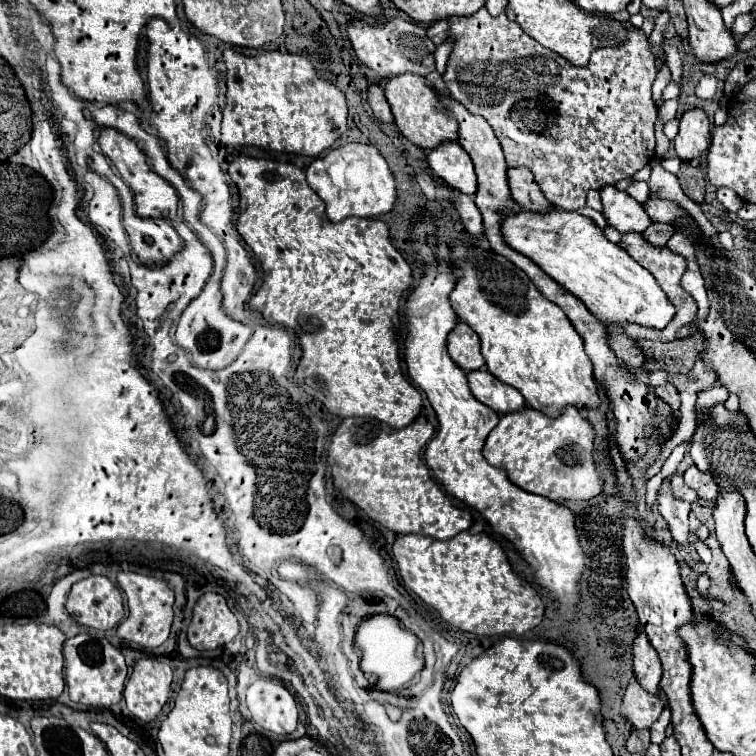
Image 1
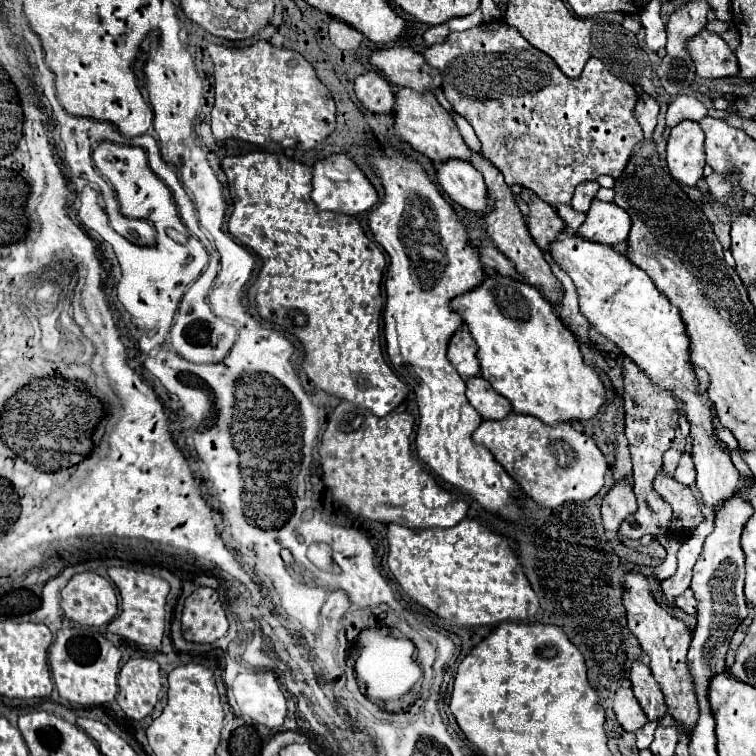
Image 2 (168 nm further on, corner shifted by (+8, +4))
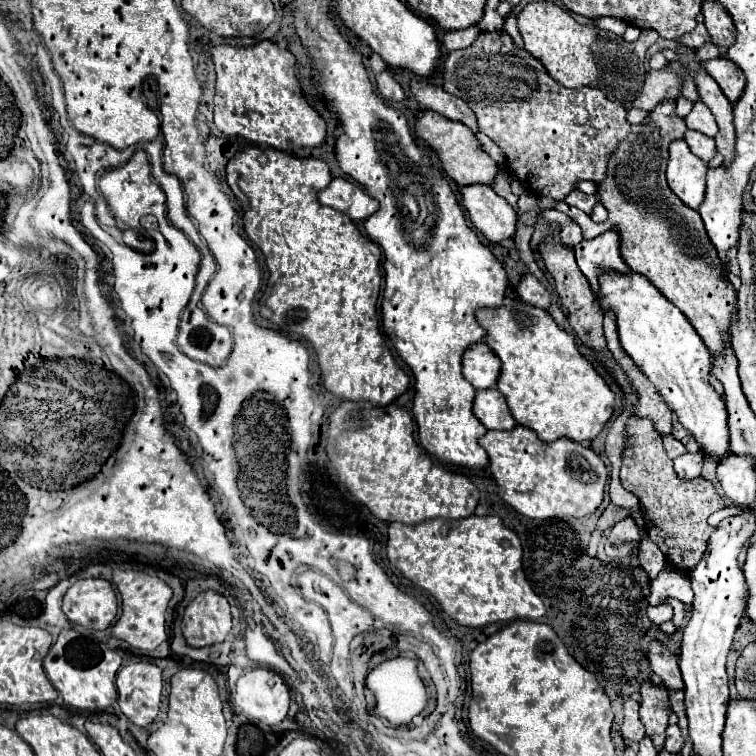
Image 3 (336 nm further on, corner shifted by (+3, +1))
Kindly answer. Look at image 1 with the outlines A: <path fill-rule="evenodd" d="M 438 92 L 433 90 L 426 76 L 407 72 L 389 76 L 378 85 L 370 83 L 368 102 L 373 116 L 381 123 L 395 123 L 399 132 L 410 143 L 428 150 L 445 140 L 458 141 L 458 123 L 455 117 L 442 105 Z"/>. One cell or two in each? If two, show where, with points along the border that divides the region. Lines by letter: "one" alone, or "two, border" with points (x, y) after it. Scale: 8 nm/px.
A: two, border (381, 83), (380, 85), (394, 122)

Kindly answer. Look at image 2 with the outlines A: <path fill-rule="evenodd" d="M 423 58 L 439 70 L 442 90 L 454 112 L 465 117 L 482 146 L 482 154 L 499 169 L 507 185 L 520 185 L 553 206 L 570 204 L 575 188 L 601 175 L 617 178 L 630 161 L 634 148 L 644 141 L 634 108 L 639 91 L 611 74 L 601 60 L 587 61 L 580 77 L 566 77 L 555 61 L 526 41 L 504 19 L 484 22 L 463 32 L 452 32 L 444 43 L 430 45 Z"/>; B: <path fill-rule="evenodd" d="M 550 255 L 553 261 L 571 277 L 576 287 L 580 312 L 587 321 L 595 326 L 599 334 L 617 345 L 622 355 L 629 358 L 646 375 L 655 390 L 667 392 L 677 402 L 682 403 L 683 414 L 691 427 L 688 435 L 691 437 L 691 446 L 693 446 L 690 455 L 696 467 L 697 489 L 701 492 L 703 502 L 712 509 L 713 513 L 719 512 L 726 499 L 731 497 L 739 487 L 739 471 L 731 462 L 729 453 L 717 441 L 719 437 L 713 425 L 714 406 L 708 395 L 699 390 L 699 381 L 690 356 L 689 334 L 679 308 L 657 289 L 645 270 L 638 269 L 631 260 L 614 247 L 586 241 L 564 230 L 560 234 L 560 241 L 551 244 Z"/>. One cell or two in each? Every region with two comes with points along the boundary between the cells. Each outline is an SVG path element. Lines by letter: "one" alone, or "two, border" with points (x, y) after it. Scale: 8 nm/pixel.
A: one
B: one

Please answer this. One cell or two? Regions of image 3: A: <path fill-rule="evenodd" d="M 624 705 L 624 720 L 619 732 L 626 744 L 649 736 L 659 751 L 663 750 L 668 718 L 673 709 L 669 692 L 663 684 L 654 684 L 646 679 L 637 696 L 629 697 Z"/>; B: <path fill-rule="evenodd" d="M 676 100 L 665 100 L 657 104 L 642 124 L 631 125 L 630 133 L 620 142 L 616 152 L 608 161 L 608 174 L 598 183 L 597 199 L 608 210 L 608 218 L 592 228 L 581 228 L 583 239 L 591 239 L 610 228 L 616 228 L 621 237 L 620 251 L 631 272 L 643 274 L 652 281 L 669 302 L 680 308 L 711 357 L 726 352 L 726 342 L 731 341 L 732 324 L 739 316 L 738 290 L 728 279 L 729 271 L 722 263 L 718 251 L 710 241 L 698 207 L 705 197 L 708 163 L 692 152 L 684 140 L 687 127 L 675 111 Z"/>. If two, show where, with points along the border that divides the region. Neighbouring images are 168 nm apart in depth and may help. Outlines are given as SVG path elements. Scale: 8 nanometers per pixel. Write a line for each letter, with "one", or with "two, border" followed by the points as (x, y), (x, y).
A: two, border (637, 695), (639, 701), (638, 715), (646, 734)
B: two, border (683, 139), (676, 138), (668, 145), (665, 177), (667, 185), (685, 203), (697, 209)

